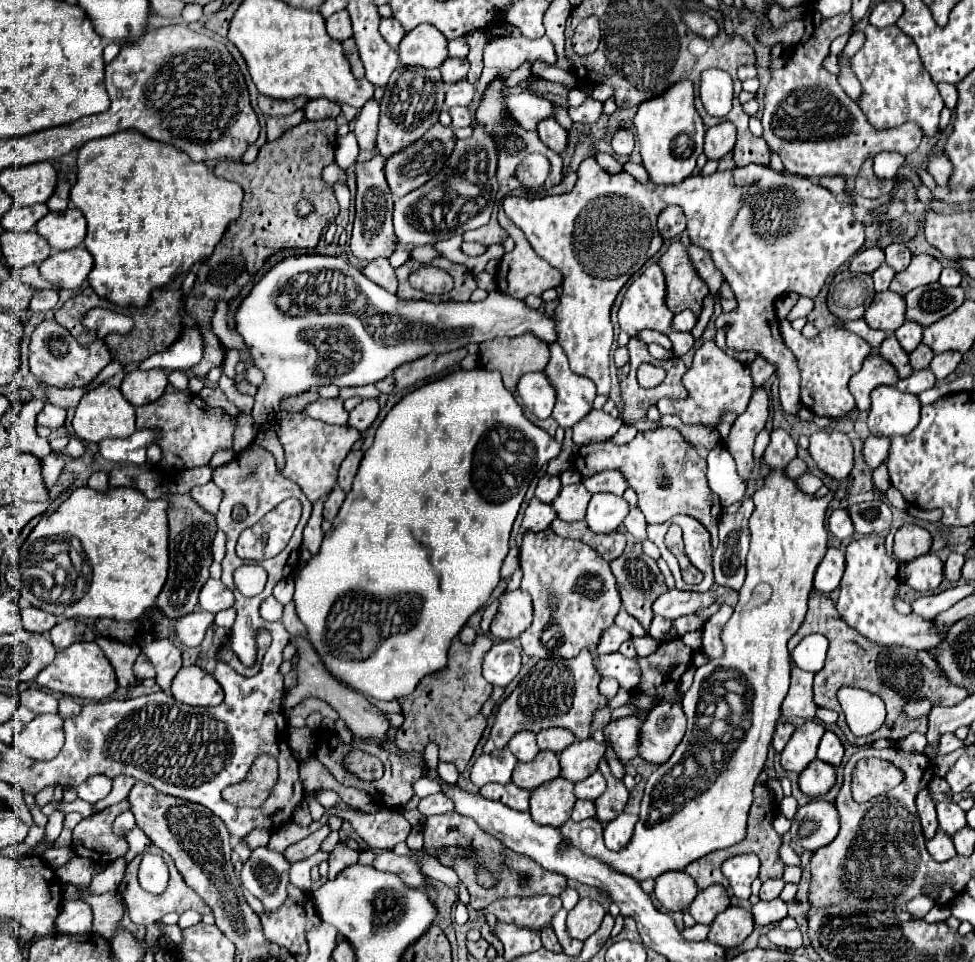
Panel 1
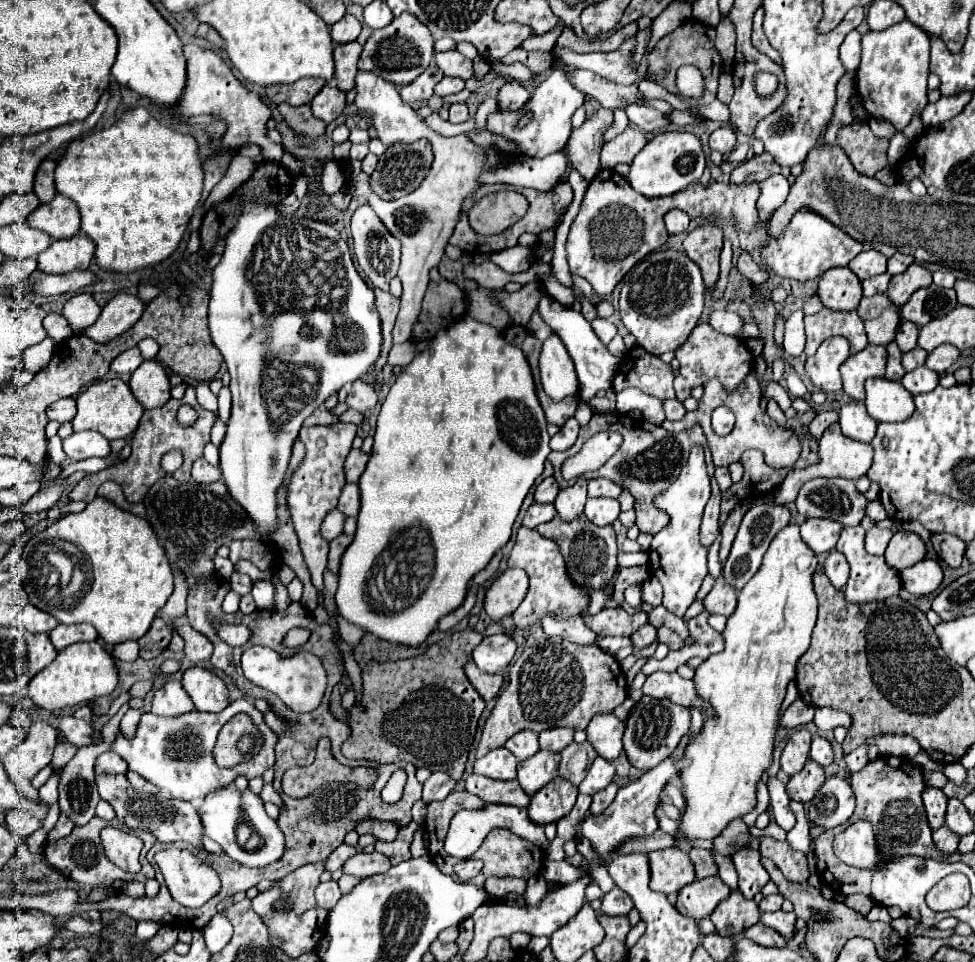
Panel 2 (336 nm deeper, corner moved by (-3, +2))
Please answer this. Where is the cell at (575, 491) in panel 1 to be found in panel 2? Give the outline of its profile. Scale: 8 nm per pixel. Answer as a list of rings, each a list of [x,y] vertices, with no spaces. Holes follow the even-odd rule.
[[[578,478],[574,486],[560,490],[554,500],[558,516],[564,522],[570,522],[576,516],[580,516],[584,512],[584,504],[586,504],[586,480],[584,478]]]

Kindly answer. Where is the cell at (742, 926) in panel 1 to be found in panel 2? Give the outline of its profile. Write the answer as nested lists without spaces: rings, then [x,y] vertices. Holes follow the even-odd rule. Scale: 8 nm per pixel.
[[[732,890],[732,894],[710,914],[710,920],[720,936],[738,936],[760,920],[760,910],[756,902],[744,898],[740,890]]]

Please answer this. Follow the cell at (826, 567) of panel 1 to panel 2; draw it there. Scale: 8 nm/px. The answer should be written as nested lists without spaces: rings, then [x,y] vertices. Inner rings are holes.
[[[830,552],[824,562],[824,572],[836,588],[844,588],[848,582],[848,562],[844,560],[844,554]]]

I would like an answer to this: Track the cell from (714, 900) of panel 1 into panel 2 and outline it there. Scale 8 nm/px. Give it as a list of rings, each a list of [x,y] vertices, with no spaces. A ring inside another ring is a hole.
[[[710,876],[704,880],[694,880],[692,884],[680,888],[676,908],[680,914],[690,918],[704,918],[730,896],[730,888],[720,880],[720,876]]]

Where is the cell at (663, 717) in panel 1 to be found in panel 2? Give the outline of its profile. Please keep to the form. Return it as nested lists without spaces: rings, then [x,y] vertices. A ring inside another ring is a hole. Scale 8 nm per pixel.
[[[642,696],[642,700],[632,708],[626,720],[626,730],[622,738],[628,762],[640,770],[650,770],[658,766],[664,758],[668,758],[674,752],[680,738],[688,732],[688,728],[690,728],[690,710],[686,706],[672,704],[670,700]]]

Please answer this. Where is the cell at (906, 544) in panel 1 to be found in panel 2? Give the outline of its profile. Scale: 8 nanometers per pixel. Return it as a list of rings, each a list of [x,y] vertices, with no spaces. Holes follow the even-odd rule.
[[[900,530],[892,536],[884,556],[886,556],[886,564],[900,572],[908,566],[914,566],[926,556],[926,544],[918,534]]]

